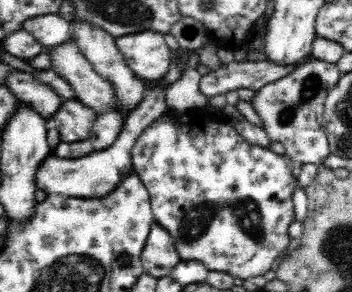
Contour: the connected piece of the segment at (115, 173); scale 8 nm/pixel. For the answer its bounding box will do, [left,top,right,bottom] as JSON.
[36,89,169,199]

